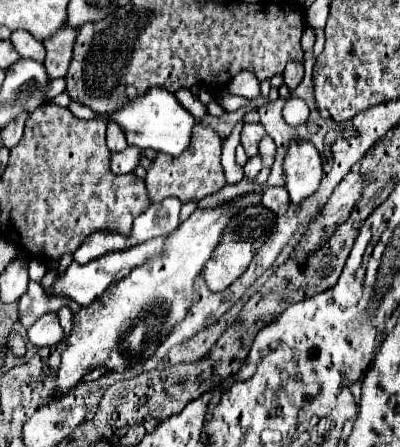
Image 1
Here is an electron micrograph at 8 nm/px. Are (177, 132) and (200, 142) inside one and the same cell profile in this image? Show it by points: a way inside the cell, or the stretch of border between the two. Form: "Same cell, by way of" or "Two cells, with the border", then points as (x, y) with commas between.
Two cells, with the border (157, 153), (163, 152), (170, 154), (170, 156), (180, 156), (190, 145), (190, 138), (196, 122)

